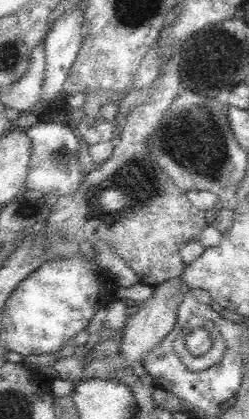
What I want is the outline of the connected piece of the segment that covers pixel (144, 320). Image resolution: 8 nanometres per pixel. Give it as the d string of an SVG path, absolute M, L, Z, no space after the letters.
M179 276L172 282L169 281L169 284L154 286L154 293L151 294L151 297L137 305L137 311L128 319L122 331L122 339L119 341L119 351L127 360L127 365L131 367L135 363L140 363L142 357L147 355L147 352L151 351L158 343L161 343L162 339L174 329L181 299L188 288L188 285Z

